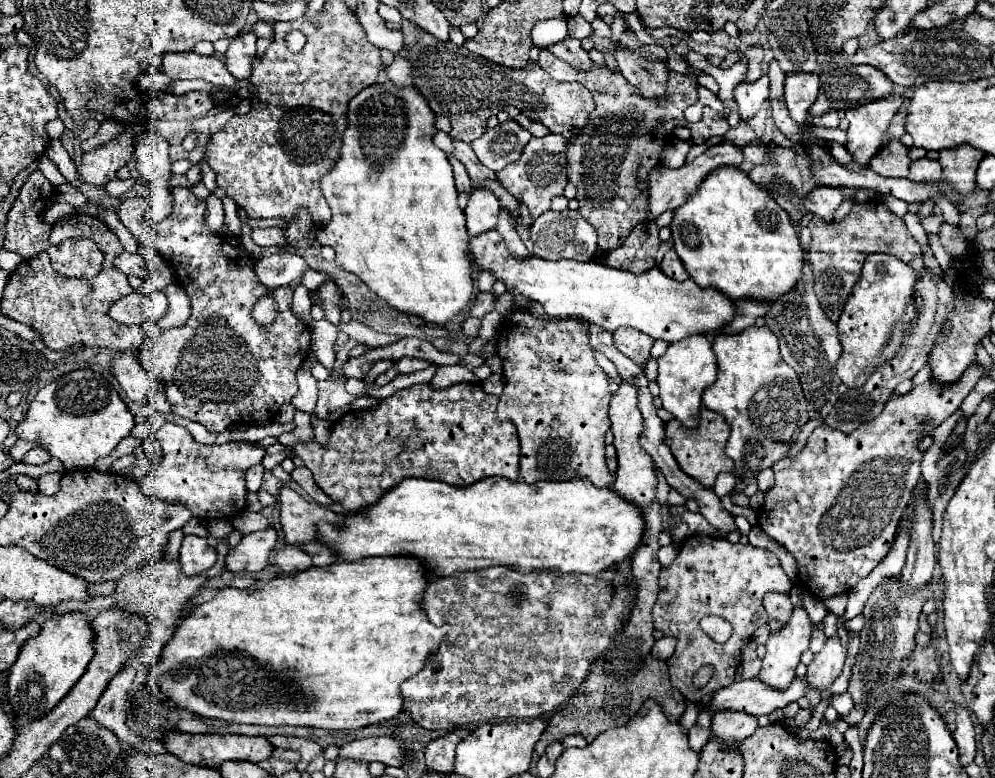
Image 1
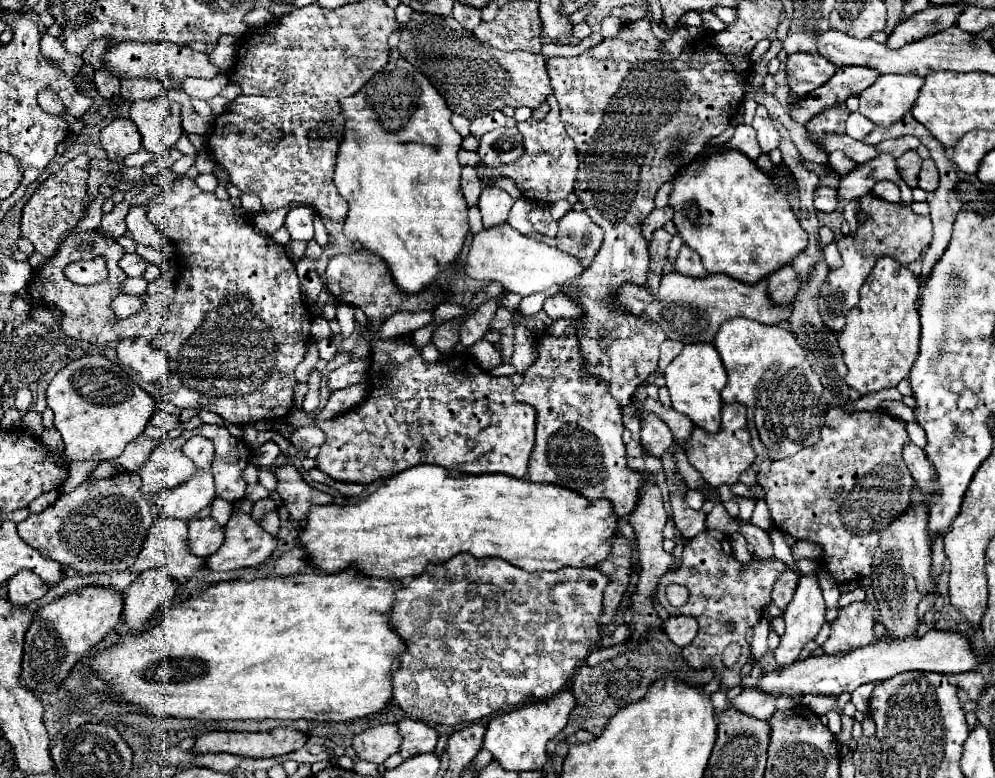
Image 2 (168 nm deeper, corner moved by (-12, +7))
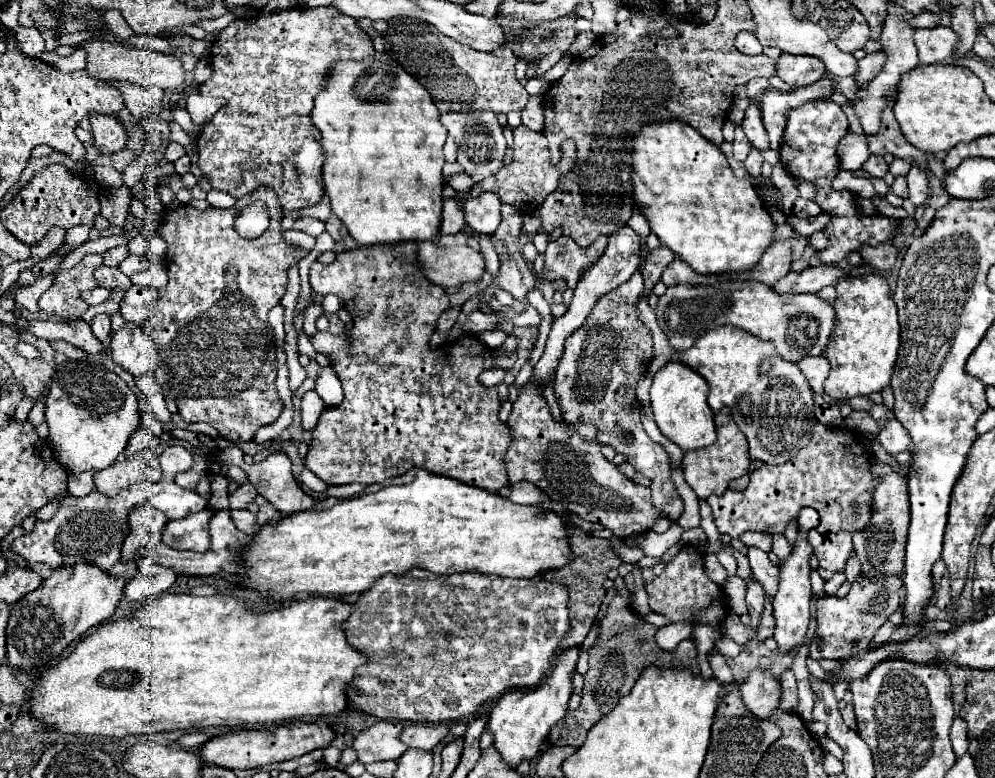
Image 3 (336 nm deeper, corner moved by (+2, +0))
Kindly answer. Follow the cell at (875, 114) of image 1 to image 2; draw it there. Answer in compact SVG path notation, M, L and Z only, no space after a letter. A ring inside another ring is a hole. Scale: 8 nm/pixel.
M916 73L880 75L864 93L860 93L860 113L880 127L896 123L912 109L922 81L924 77L916 77Z

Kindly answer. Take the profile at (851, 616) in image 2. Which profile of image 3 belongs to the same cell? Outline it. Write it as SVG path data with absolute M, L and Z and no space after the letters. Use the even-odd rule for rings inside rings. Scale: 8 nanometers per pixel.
M858 578L848 596L824 596L818 600L818 628L810 644L810 656L818 658L832 658L838 660L842 656L850 656L852 652L862 652L872 642L876 630L894 614L902 602L902 580L882 580L872 582L866 578Z

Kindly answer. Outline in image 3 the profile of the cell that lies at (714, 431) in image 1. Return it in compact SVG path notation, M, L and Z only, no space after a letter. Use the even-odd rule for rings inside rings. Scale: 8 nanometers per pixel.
M728 408L720 410L714 420L716 420L716 432L718 432L716 442L712 446L706 446L706 448L688 450L688 452L684 452L684 458L682 458L686 482L692 486L696 496L702 498L702 500L706 500L710 494L716 494L716 496L722 494L728 488L730 480L744 476L750 468L746 438L738 430L738 426L734 424L734 420L730 416L730 410Z

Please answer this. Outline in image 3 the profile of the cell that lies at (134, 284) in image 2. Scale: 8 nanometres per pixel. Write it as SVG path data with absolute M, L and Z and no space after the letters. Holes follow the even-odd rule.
M94 288L90 292L84 292L84 300L94 306L94 304L102 304L102 302L110 300L112 294L114 294L114 290L110 290L110 288Z

